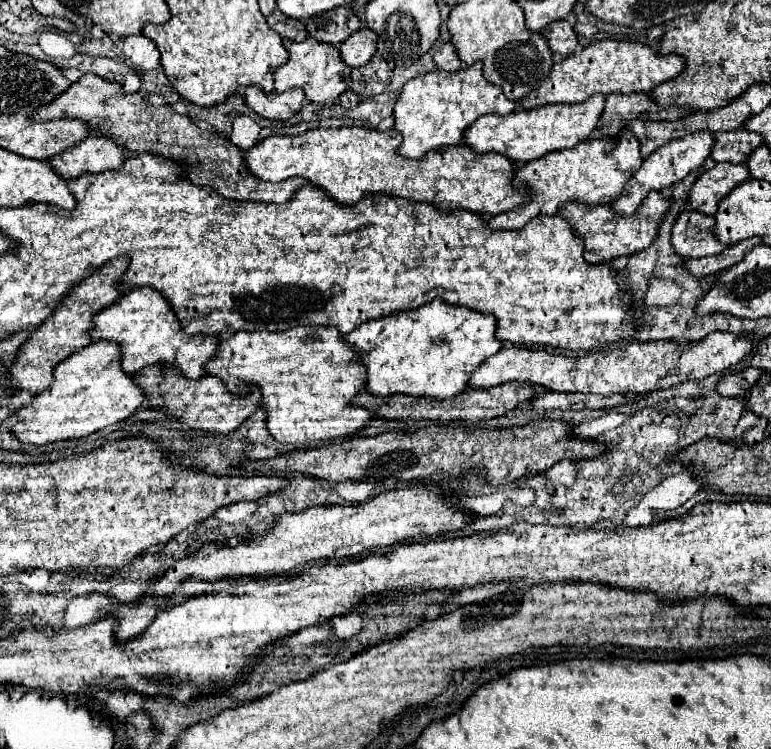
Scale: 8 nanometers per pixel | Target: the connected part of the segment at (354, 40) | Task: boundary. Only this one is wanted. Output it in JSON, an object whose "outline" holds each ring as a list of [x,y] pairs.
{"outline":[[[370,28],[354,32],[348,40],[340,44],[340,56],[350,68],[358,68],[368,64],[372,54],[376,52],[376,34]]]}

